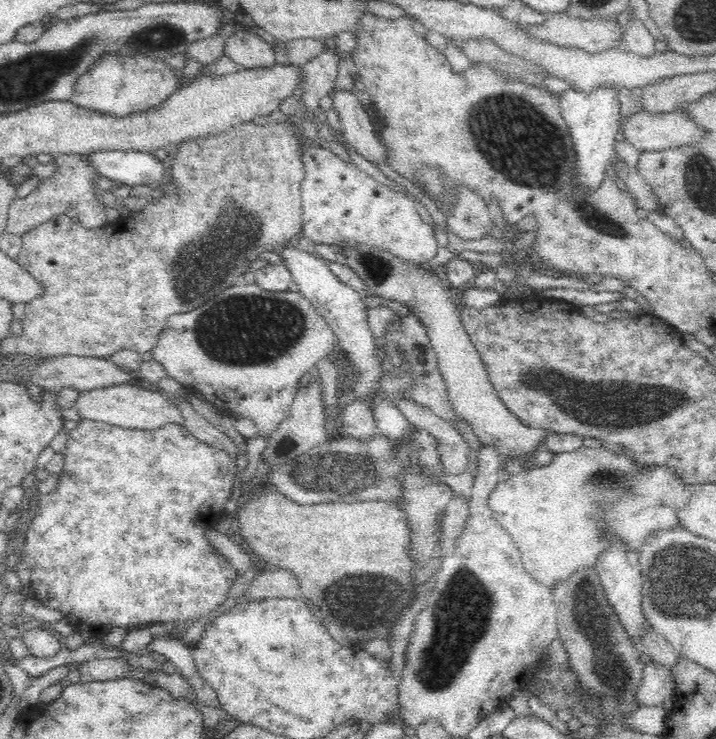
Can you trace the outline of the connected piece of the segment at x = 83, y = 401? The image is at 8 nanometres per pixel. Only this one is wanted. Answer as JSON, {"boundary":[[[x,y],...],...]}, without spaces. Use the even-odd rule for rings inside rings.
{"boundary":[[[133,382],[82,391],[74,402],[82,420],[112,424],[120,428],[136,430],[159,430],[167,425],[185,427],[186,420],[180,409],[172,403],[164,392],[147,390]]]}

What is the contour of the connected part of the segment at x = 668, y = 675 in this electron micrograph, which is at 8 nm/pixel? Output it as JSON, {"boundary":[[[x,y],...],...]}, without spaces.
{"boundary":[[[652,661],[644,667],[640,688],[635,692],[636,703],[647,707],[660,707],[675,694],[675,678],[671,669]]]}

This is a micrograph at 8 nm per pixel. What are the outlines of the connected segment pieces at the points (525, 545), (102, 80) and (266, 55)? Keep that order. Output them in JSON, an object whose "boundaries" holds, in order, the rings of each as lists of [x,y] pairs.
{"boundaries":[[[[605,445],[601,448],[586,448],[586,446],[582,446],[573,452],[556,454],[548,466],[530,468],[524,473],[516,473],[510,476],[506,482],[500,482],[488,500],[488,507],[494,511],[494,519],[502,525],[504,530],[508,531],[508,534],[512,537],[512,541],[514,541],[516,547],[519,548],[526,571],[530,573],[530,576],[534,577],[534,580],[552,589],[560,580],[568,580],[568,578],[574,576],[578,570],[595,569],[599,557],[608,548],[608,541],[602,537],[604,534],[608,534],[608,532],[617,534],[617,538],[619,538],[627,548],[632,548],[632,551],[640,551],[642,546],[644,546],[644,542],[646,542],[646,538],[648,538],[652,532],[656,532],[656,530],[672,530],[672,528],[680,526],[680,521],[678,521],[678,515],[676,514],[678,514],[678,508],[684,508],[684,506],[688,504],[688,501],[690,501],[691,490],[687,488],[688,486],[689,485],[683,482],[683,479],[672,467],[640,467],[633,458],[614,447]]],[[[106,54],[95,66],[88,70],[75,83],[72,103],[104,113],[123,117],[140,111],[147,111],[162,104],[173,92],[180,89],[183,80],[180,73],[173,70],[165,61],[149,56],[118,56]]],[[[247,28],[250,33],[234,31],[224,45],[223,54],[241,66],[253,70],[274,66],[274,51],[268,42]]]]}

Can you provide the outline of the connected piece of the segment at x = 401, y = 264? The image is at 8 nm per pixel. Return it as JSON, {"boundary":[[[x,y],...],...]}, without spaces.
{"boundary":[[[337,244],[341,246],[342,253],[347,258],[347,265],[365,282],[368,293],[376,294],[394,302],[400,302],[409,306],[413,310],[416,317],[420,317],[420,321],[426,325],[428,331],[428,339],[434,347],[438,370],[443,374],[446,389],[448,389],[448,399],[452,403],[452,408],[456,415],[464,422],[468,422],[474,430],[475,436],[481,440],[485,446],[496,446],[497,452],[508,461],[512,459],[520,459],[524,461],[526,466],[532,466],[534,460],[534,452],[536,452],[548,435],[552,434],[548,430],[540,430],[525,426],[518,417],[510,413],[508,407],[504,405],[502,399],[496,393],[496,389],[492,386],[492,381],[488,378],[488,371],[484,367],[480,353],[470,340],[466,329],[463,327],[458,305],[458,292],[450,286],[442,277],[441,272],[436,269],[424,271],[418,267],[418,263],[406,262],[394,256],[391,252],[379,250],[375,246],[367,246],[367,244]]]}

